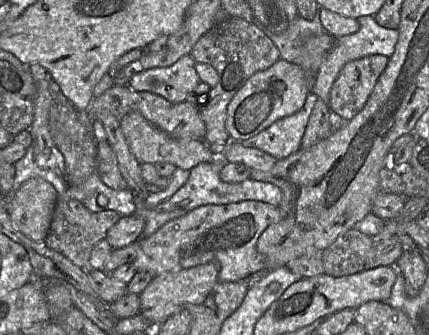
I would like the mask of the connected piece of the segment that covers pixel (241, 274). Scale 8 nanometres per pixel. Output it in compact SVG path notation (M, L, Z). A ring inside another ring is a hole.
M256 200L199 206L165 223L150 236L142 236L132 263L137 272L146 271L155 277L213 262L219 268L218 278L221 282L248 279L266 267L264 256L256 248L260 235L281 218L279 206Z

